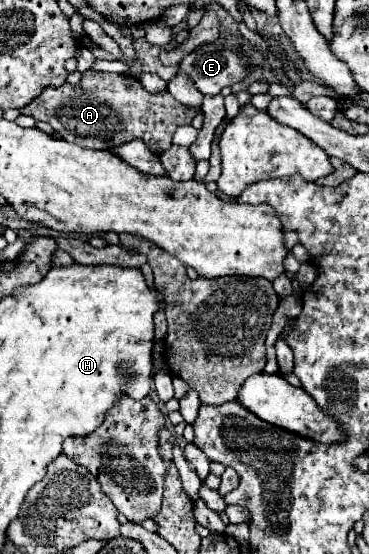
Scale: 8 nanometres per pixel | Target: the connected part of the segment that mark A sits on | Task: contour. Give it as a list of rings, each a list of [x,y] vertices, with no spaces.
[[[81,73],[79,85],[45,87],[41,95],[21,109],[23,115],[35,115],[35,121],[49,123],[69,143],[87,149],[115,149],[121,143],[141,139],[153,153],[163,153],[171,147],[171,137],[177,127],[191,125],[199,107],[187,107],[167,93],[149,93],[139,79],[121,73]]]

